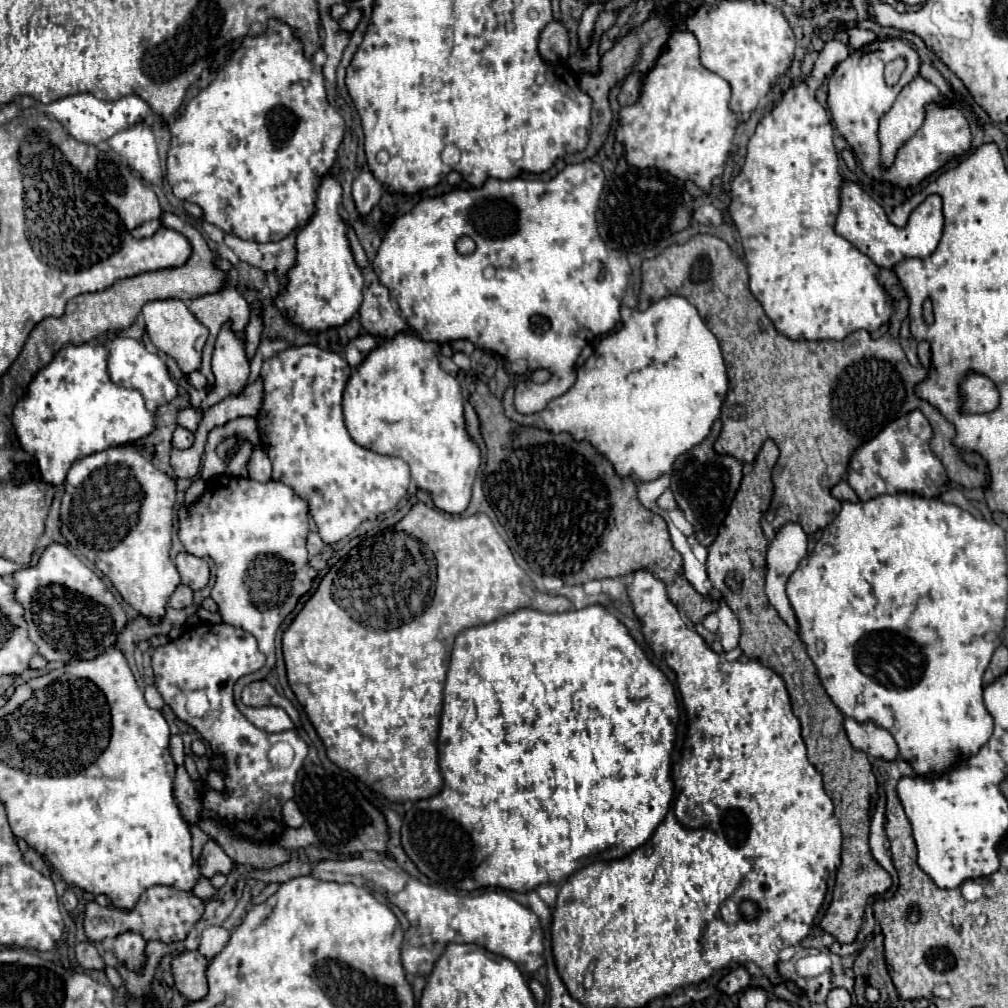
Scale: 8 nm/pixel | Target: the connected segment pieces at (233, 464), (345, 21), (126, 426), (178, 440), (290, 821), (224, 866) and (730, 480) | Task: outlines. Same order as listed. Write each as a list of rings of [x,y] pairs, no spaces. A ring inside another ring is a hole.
[[[243,442],[239,452],[231,458],[231,462],[227,464],[227,476],[237,476],[237,478],[247,478],[247,462],[249,456],[253,452],[253,446],[249,442]]]
[[[351,8],[351,10],[349,10],[349,12],[339,20],[339,24],[341,24],[341,28],[343,28],[343,30],[353,32],[353,30],[357,28],[359,20],[361,20],[361,12],[357,12],[357,8]]]
[[[99,340],[67,344],[39,370],[29,384],[29,394],[13,412],[19,444],[37,458],[41,476],[51,486],[65,480],[73,462],[111,446],[137,442],[155,430],[157,412],[147,410],[141,392],[117,386],[109,378],[107,356],[109,350]]]
[[[181,426],[175,428],[175,432],[173,432],[173,440],[171,440],[173,448],[177,448],[177,450],[185,450],[185,448],[191,448],[193,442],[195,442],[193,432],[189,432],[187,428],[181,428]]]
[[[287,800],[281,808],[281,816],[283,816],[283,824],[287,824],[289,828],[299,828],[303,824],[303,816],[301,810],[297,808],[297,804],[293,800]]]
[[[209,840],[205,844],[203,854],[201,854],[201,874],[205,874],[207,878],[211,878],[217,872],[229,874],[233,866],[235,866],[233,860],[223,852],[223,848],[215,840]]]
[[[717,420],[709,432],[709,436],[697,444],[689,454],[683,454],[677,462],[675,462],[675,472],[671,478],[671,490],[675,494],[675,502],[679,506],[679,510],[683,512],[683,516],[687,518],[687,522],[693,526],[695,538],[699,544],[703,544],[705,548],[709,548],[709,544],[713,544],[721,522],[725,520],[729,506],[735,498],[735,492],[741,484],[743,478],[743,464],[739,460],[735,460],[733,456],[721,456],[713,450],[713,444],[717,440],[721,432],[721,422]]]

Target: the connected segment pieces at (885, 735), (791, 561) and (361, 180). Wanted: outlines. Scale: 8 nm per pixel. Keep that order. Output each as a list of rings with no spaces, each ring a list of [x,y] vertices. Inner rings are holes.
[[[845,718],[845,730],[847,730],[847,736],[849,736],[853,748],[857,748],[873,758],[881,758],[881,760],[897,758],[897,744],[887,730],[871,724],[871,722],[859,724],[853,718]]]
[[[785,524],[767,550],[767,596],[771,606],[779,612],[783,622],[797,632],[799,624],[793,606],[785,594],[789,576],[797,570],[797,564],[807,556],[807,534],[799,524]]]
[[[367,168],[361,170],[361,174],[353,182],[353,200],[357,214],[365,218],[375,208],[381,194],[383,194],[383,186],[375,180],[375,176]]]

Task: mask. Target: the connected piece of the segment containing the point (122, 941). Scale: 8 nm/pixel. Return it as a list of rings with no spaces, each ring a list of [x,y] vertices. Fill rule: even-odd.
[[[125,932],[121,936],[115,938],[115,956],[125,962],[129,968],[133,970],[139,970],[145,962],[145,956],[143,956],[143,950],[145,950],[145,938],[141,934],[135,934],[135,932]]]

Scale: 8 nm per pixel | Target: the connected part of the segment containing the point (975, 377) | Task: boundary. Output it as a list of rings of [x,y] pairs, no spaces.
[[[969,374],[961,384],[961,392],[965,412],[991,412],[999,406],[999,392],[995,384],[981,374]]]

